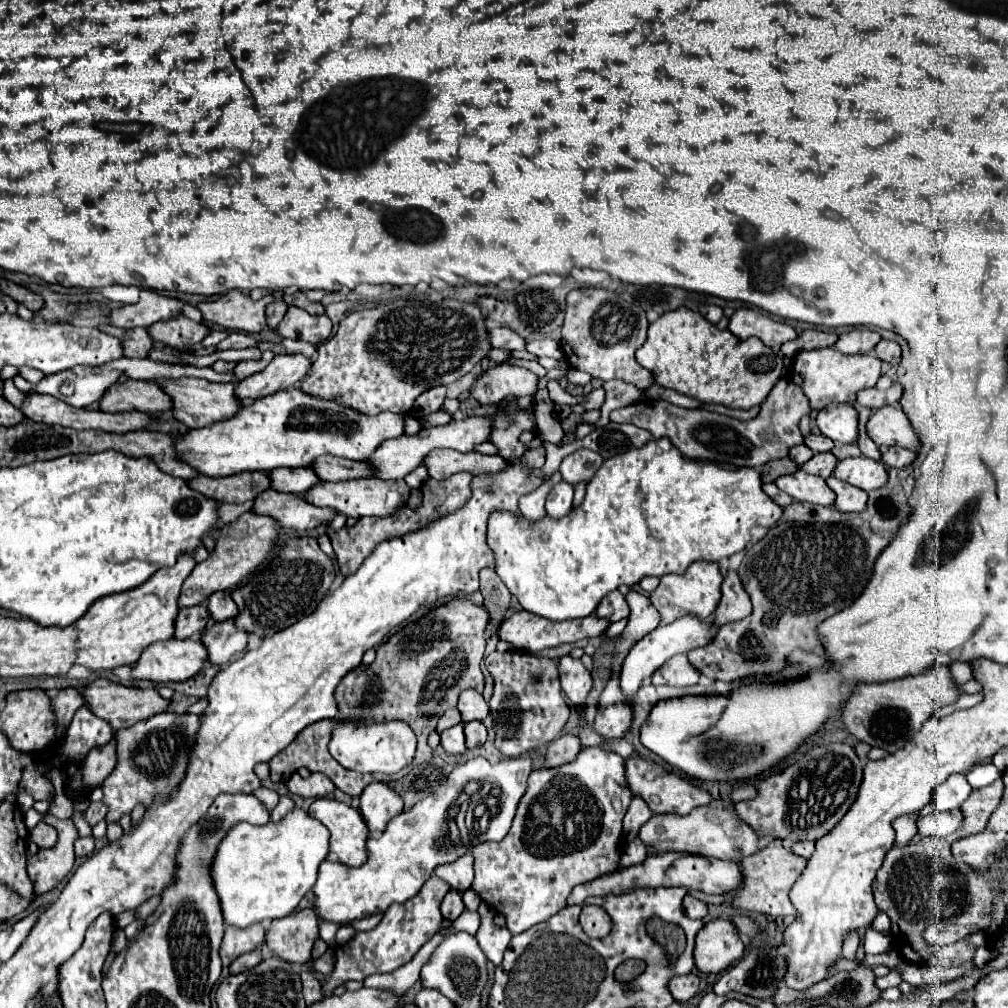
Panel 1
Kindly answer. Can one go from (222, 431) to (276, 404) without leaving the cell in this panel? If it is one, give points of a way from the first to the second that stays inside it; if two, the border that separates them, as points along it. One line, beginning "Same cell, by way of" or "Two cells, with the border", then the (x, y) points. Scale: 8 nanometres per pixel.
Same cell, by way of (262, 429), (280, 412)

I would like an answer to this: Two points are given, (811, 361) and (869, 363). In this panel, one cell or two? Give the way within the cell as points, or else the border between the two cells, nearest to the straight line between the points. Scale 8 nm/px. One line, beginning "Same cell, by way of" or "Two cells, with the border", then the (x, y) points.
Same cell, by way of (812, 369)

